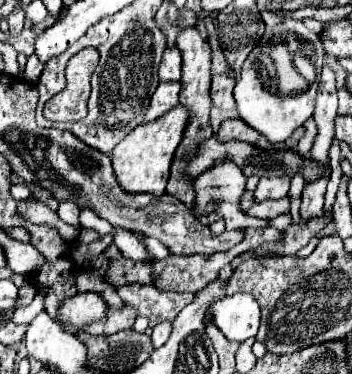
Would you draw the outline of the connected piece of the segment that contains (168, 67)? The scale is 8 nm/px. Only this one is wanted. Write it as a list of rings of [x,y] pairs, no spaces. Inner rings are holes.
[[[166,48],[160,68],[158,68],[160,80],[180,80],[180,50]]]

